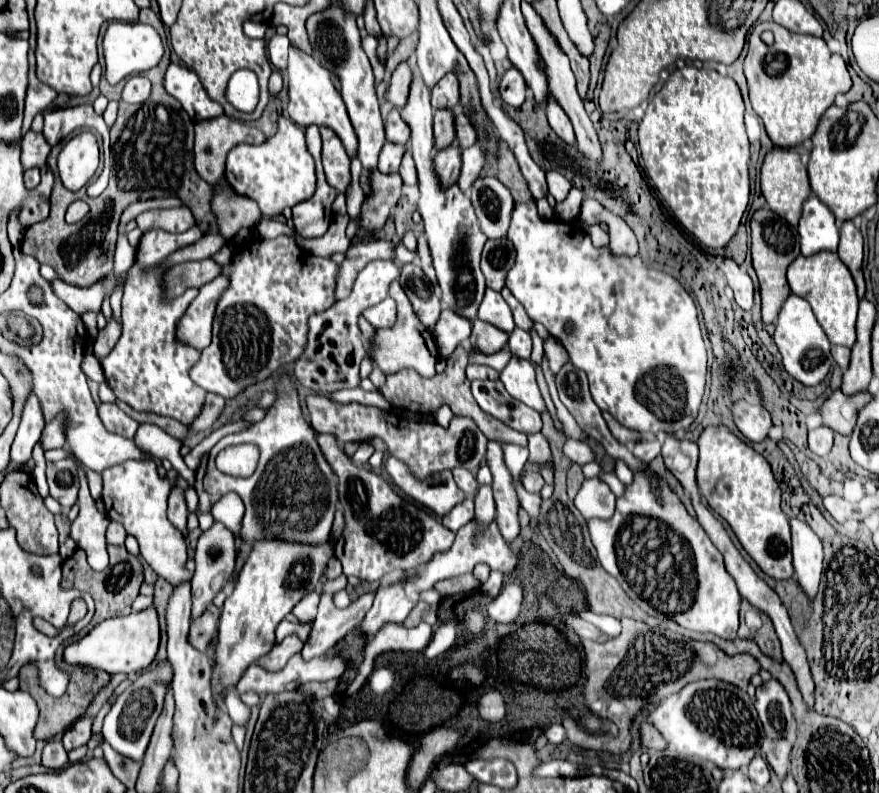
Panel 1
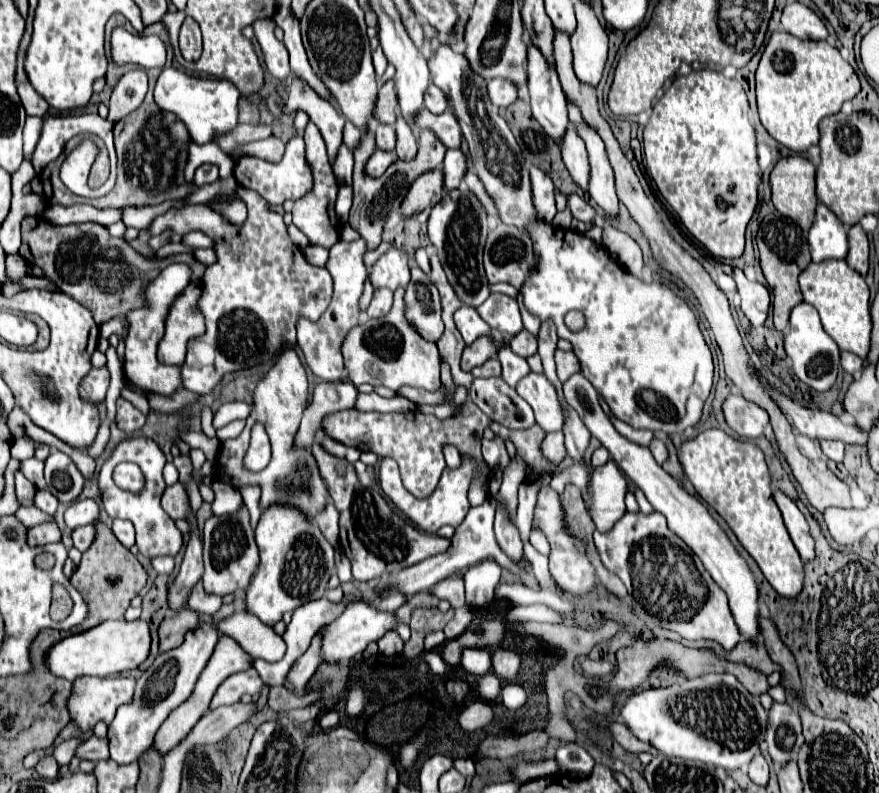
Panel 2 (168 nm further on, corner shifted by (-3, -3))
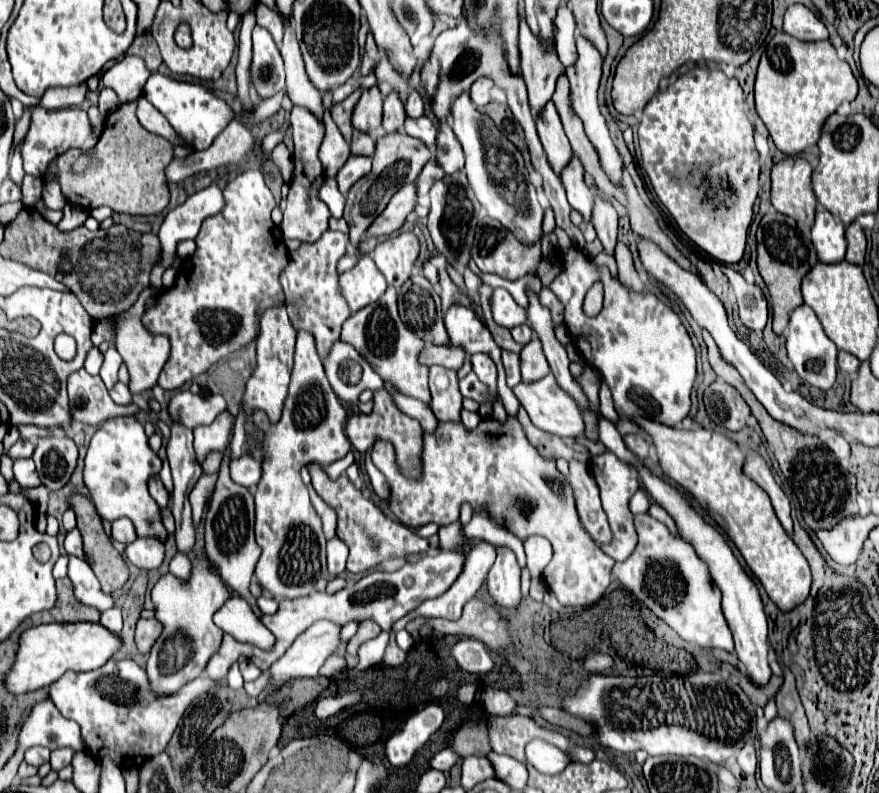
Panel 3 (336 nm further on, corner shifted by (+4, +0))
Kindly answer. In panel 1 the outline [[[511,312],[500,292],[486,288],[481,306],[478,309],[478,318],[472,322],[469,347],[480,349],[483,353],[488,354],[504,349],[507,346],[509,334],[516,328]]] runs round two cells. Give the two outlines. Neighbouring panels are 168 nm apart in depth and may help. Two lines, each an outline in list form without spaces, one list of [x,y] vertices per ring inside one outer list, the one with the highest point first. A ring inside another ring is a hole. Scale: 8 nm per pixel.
[[[486,288],[478,309],[478,319],[510,334],[516,328],[511,312],[500,292]]]
[[[481,319],[472,322],[469,347],[480,349],[483,353],[497,353],[507,346],[509,334]]]

